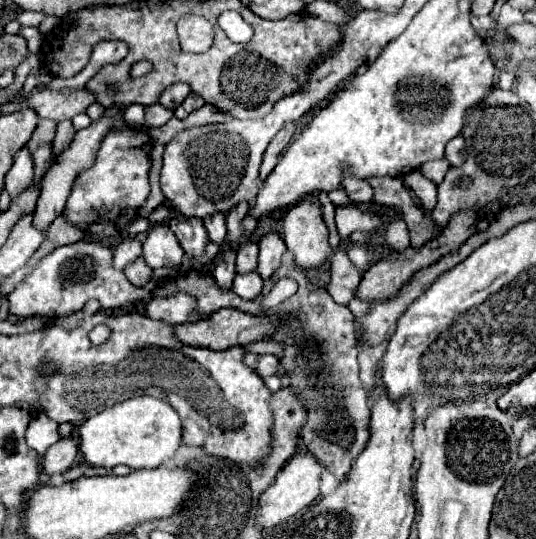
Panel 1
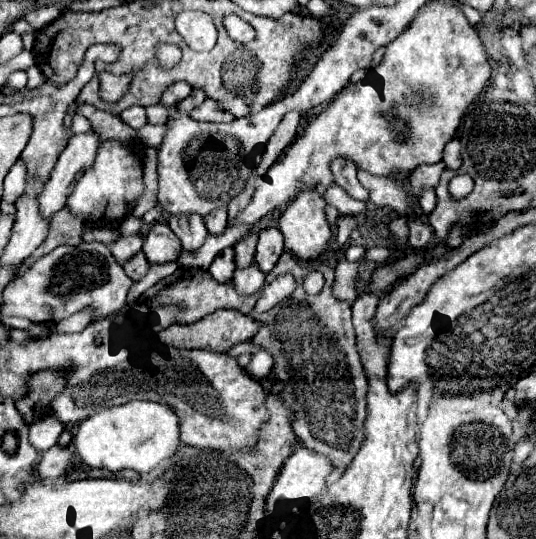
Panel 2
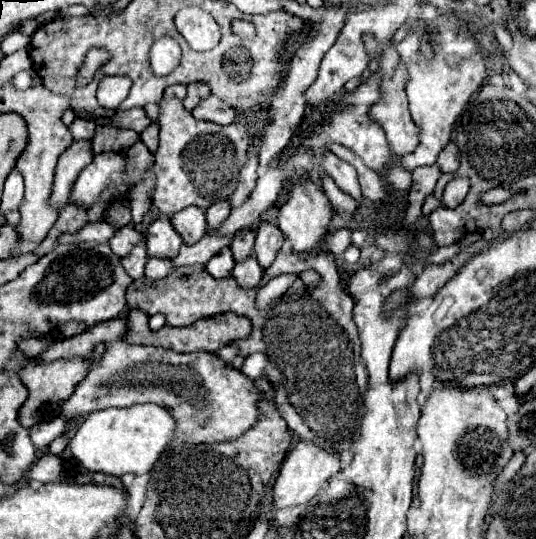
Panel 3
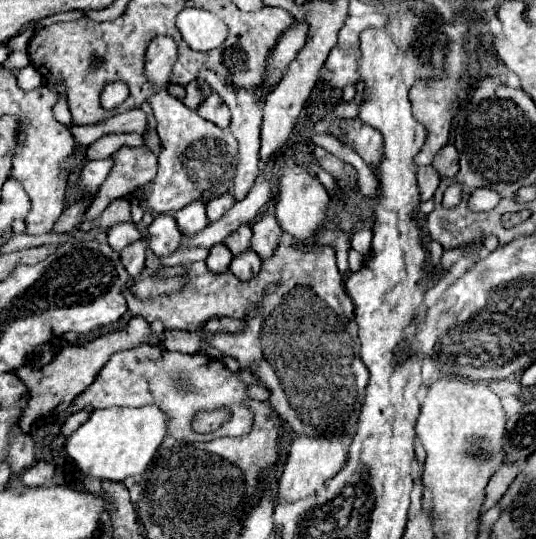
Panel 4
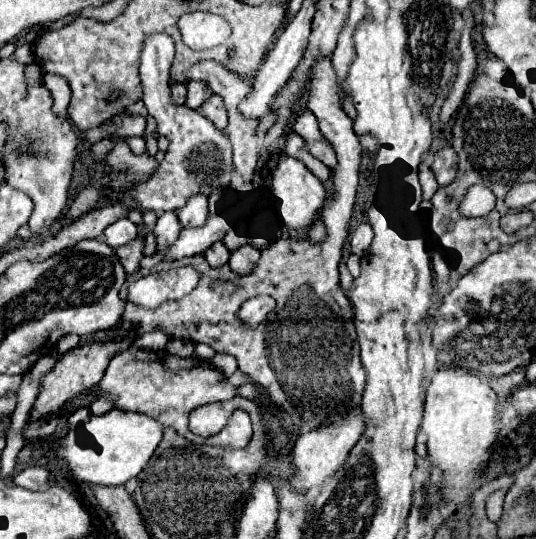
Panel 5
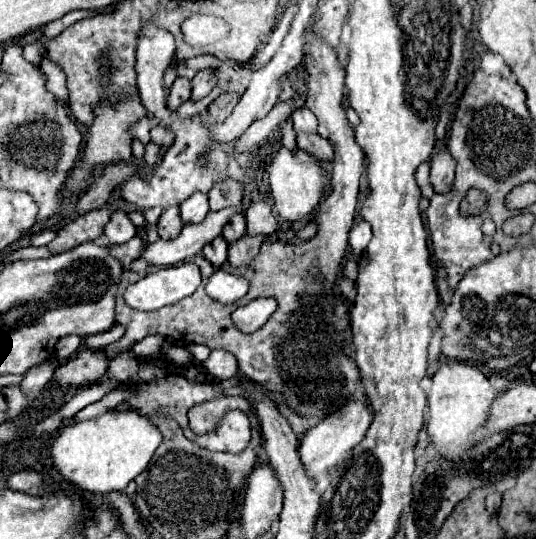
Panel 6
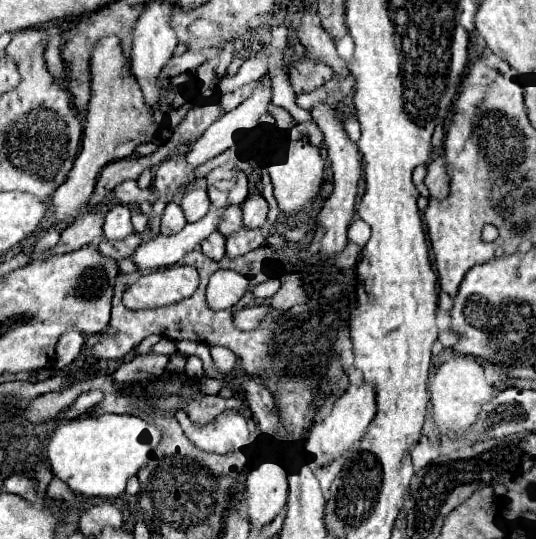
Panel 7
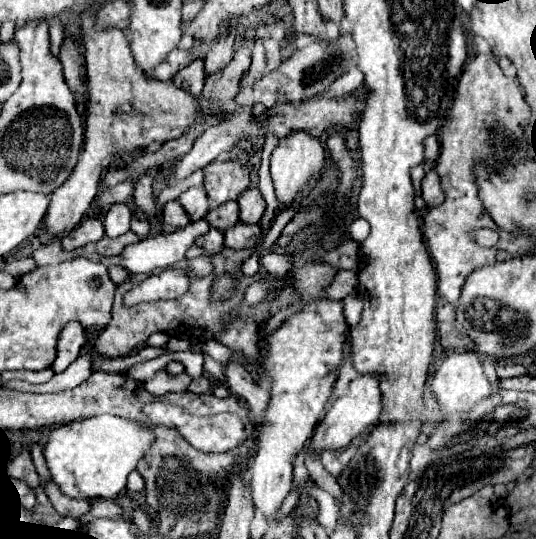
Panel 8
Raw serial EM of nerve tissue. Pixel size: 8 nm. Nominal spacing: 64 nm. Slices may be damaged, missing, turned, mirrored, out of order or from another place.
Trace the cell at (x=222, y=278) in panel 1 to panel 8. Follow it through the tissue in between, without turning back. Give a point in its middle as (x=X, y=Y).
(x=213, y=242)

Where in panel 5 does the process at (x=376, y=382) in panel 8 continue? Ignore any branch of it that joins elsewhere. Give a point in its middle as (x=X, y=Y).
(x=317, y=455)

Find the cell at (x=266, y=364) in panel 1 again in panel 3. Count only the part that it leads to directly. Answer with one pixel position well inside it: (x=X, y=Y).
(x=253, y=368)

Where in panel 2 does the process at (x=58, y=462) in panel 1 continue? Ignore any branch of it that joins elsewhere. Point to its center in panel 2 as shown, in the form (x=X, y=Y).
(x=54, y=464)

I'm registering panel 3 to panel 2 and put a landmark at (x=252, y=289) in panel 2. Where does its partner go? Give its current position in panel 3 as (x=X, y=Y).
(x=252, y=289)

